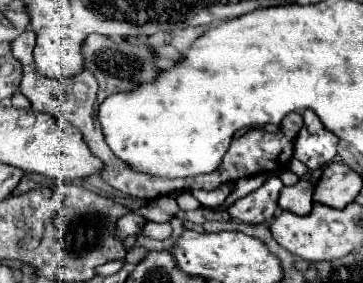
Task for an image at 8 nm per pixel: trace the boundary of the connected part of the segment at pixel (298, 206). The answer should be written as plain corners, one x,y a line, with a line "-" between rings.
301,178
293,186
283,186
281,196
279,196
279,208
299,214
299,216
309,214
313,208
313,190
315,186
305,178

